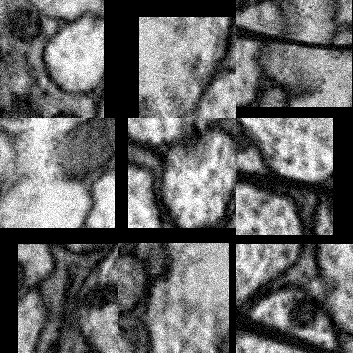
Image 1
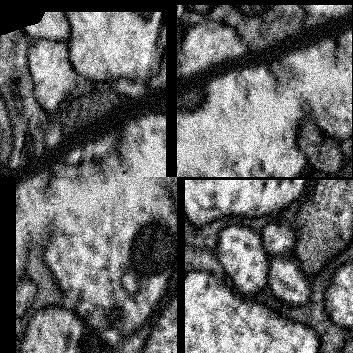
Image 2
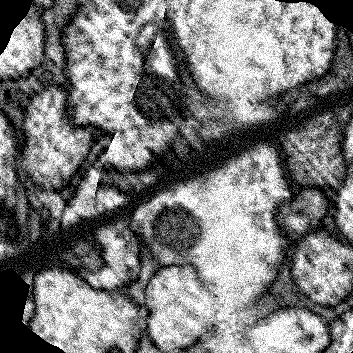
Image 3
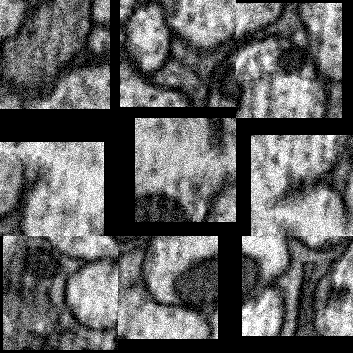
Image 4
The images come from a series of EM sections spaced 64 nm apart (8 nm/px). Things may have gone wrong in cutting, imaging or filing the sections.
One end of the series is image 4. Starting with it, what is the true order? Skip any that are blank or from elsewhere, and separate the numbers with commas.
4, 1, 3, 2

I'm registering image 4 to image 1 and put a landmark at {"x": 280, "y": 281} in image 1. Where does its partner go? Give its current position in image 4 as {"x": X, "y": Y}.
{"x": 264, "y": 31}

